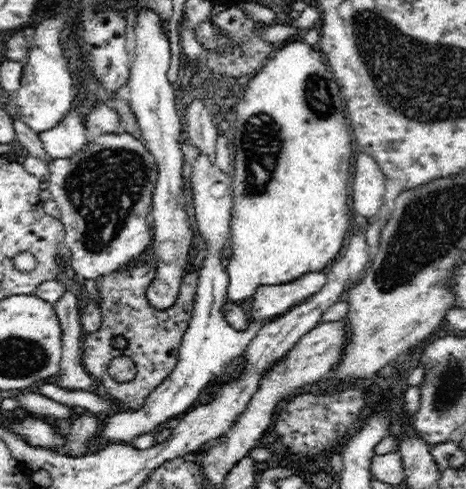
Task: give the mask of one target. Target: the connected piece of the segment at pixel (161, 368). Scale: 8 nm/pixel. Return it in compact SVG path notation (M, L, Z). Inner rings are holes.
M152 264L123 268L96 280L103 318L98 330L83 336L82 363L91 376L100 379L106 391L124 410L142 409L146 398L172 373L178 363L181 339L188 329L193 314L200 271L201 267L195 270L195 267L189 266L176 303L164 311L152 307L146 297L150 283L154 283L154 277L158 273ZM116 357L132 359L136 365L136 377L132 381L120 383L110 377L108 366Z

